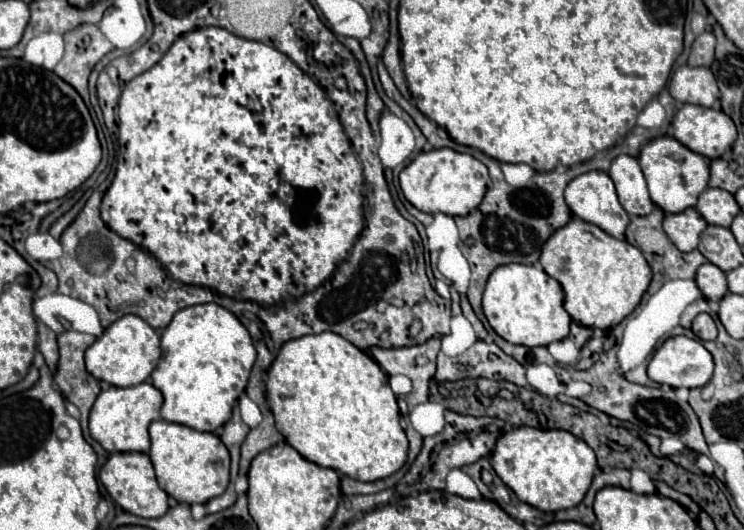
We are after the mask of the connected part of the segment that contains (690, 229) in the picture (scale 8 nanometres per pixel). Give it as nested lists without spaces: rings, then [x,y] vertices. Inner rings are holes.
[[[684,209],[682,213],[668,213],[664,217],[664,231],[670,237],[670,241],[680,251],[694,251],[698,247],[700,233],[706,229],[704,217],[694,209]]]

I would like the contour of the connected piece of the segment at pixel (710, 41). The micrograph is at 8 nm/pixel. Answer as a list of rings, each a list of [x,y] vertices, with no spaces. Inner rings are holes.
[[[702,33],[696,37],[696,41],[692,43],[692,51],[690,51],[690,57],[688,57],[688,63],[692,67],[696,65],[702,65],[702,67],[710,67],[712,59],[714,59],[714,35],[712,33]]]

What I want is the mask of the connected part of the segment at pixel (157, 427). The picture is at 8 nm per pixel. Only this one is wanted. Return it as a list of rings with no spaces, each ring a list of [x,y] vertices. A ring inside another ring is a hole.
[[[160,419],[150,425],[150,439],[152,447],[148,455],[156,469],[156,479],[178,503],[206,503],[226,491],[230,480],[230,454],[218,435]]]

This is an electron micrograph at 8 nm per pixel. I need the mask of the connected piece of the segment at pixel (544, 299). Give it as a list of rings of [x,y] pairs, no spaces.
[[[510,263],[494,269],[484,289],[482,309],[490,327],[502,339],[516,345],[550,345],[554,341],[562,341],[570,333],[572,319],[564,309],[562,285],[552,279],[540,265]]]

